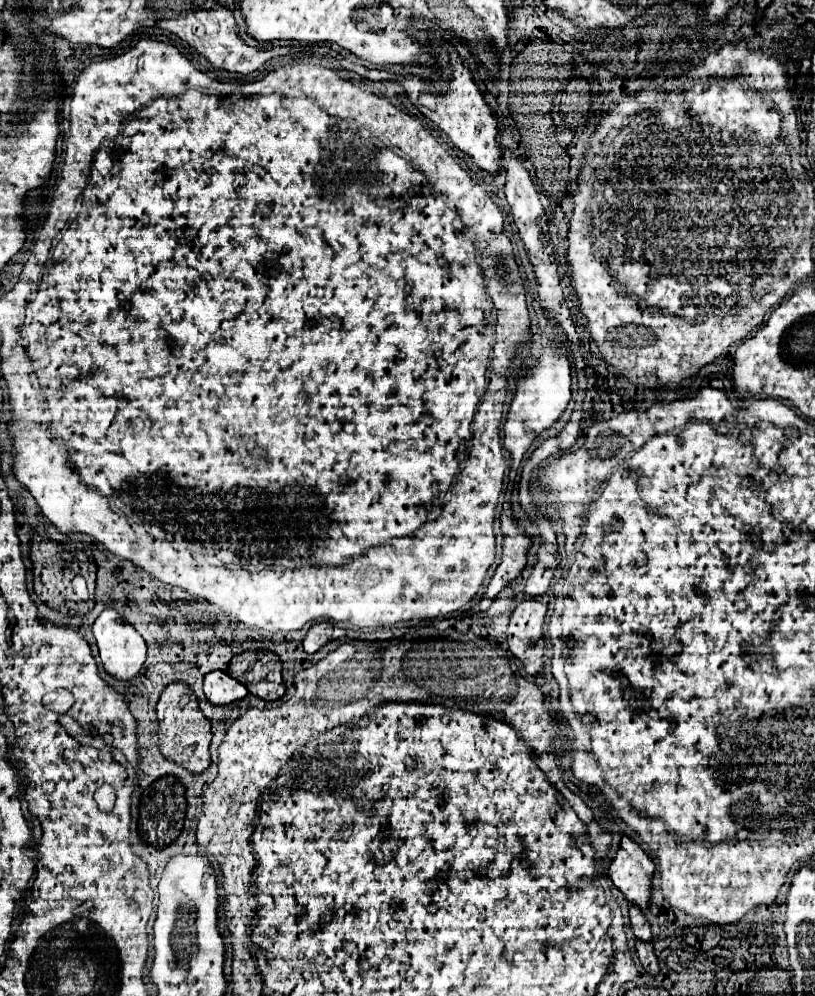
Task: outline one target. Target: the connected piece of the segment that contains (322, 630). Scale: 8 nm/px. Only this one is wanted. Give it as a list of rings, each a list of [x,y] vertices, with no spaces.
[[[328,622],[314,624],[314,626],[310,628],[306,640],[304,640],[304,650],[306,650],[308,654],[314,654],[316,650],[320,650],[326,642],[332,640],[332,630],[334,630],[334,626],[328,624]]]

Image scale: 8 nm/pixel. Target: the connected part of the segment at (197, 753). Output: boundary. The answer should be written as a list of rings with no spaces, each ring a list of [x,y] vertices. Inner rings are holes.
[[[184,684],[166,686],[166,690],[158,700],[156,714],[158,714],[158,736],[160,736],[162,756],[174,760],[176,764],[182,764],[192,774],[202,774],[210,766],[208,746],[212,740],[212,732],[210,732],[210,722],[198,708],[198,700],[190,692],[190,688]]]

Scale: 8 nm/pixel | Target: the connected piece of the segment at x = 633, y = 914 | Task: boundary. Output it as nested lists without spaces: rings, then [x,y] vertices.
[[[630,906],[630,928],[634,932],[634,936],[642,942],[652,942],[652,932],[650,932],[650,924],[646,920],[646,916],[636,908]]]

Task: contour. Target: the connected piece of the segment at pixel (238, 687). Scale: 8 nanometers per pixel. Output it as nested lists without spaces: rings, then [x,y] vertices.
[[[210,672],[204,678],[204,694],[210,704],[226,706],[236,700],[242,700],[248,690],[238,680],[230,678],[226,672]]]

